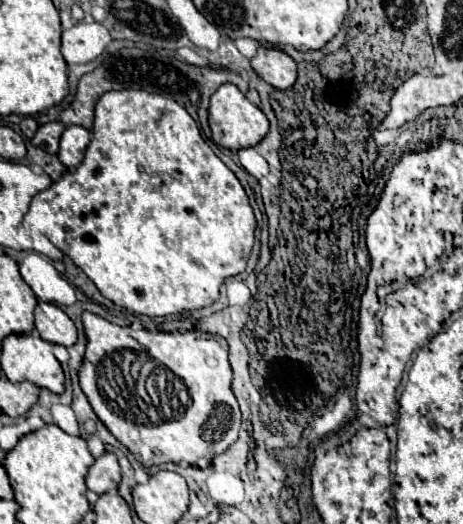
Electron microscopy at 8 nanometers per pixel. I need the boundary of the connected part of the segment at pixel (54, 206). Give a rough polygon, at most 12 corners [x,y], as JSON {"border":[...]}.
{"border":[[110,91],[34,225],[132,313],[208,307],[256,217],[168,97]]}

